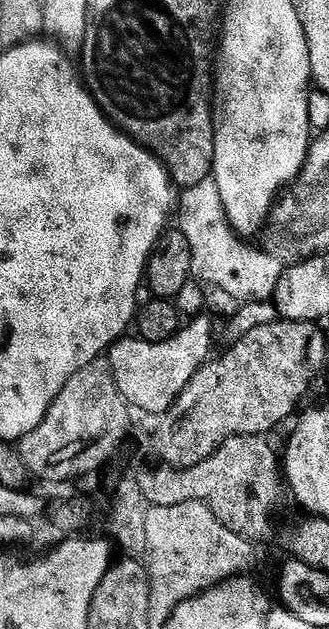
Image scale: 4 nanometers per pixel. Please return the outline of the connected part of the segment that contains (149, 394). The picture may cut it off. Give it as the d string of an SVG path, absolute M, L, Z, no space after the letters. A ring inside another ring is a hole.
M196 316L171 335L168 342L151 343L126 335L108 348L107 368L124 402L134 410L137 408L152 417L166 412L184 391L185 385L210 358L213 343L211 322L210 316Z

